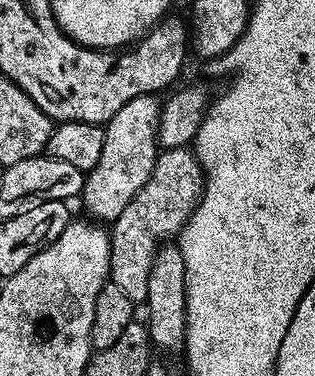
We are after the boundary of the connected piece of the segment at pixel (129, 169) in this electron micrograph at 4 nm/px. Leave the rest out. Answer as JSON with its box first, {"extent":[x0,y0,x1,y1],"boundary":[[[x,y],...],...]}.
{"extent":[84,94,162,225],"boundary":[[[153,94],[142,95],[124,104],[110,122],[105,124],[104,153],[100,156],[100,165],[89,172],[84,183],[86,207],[97,222],[114,225],[139,191],[150,183],[158,167],[158,126],[162,118],[162,107],[154,98]]]}

